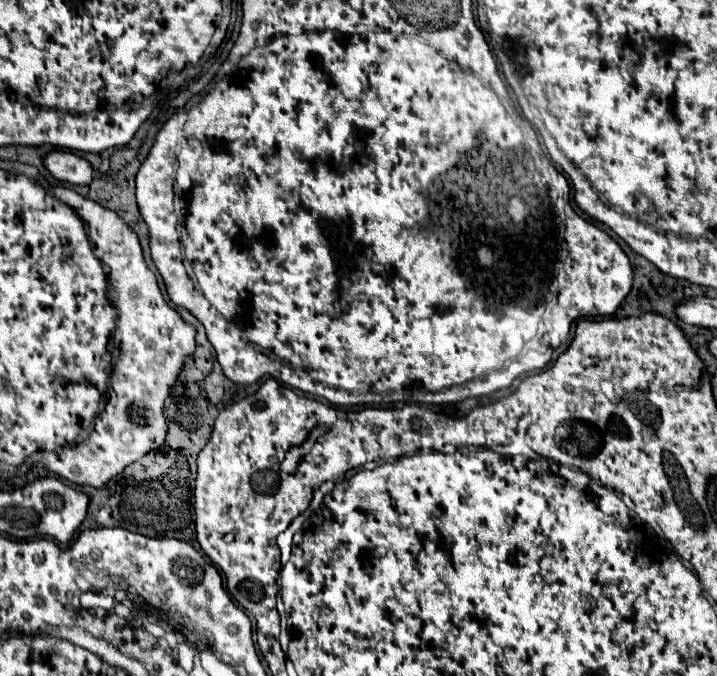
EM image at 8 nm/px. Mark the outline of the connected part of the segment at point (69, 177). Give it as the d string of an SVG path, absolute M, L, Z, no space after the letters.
M52 150L44 156L44 166L60 182L90 184L92 180L92 166L72 152Z

